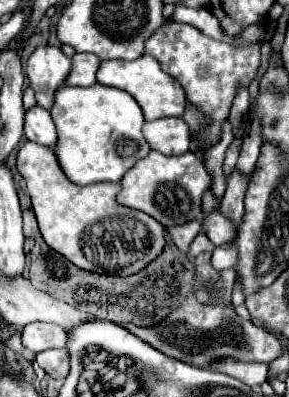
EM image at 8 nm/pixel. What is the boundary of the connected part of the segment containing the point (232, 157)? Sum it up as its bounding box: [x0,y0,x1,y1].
[224,138,242,180]

